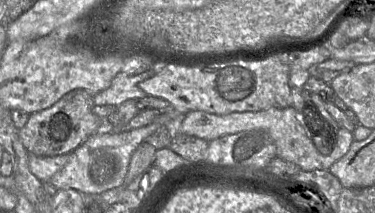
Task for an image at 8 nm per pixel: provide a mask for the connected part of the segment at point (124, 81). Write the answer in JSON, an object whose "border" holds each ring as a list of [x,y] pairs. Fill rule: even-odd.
{"border":[[[153,65],[151,69],[138,75],[128,76],[119,72],[109,88],[93,96],[96,106],[119,106],[126,100],[139,100],[146,93],[139,88],[139,83],[150,79],[161,70],[161,66]]]}

